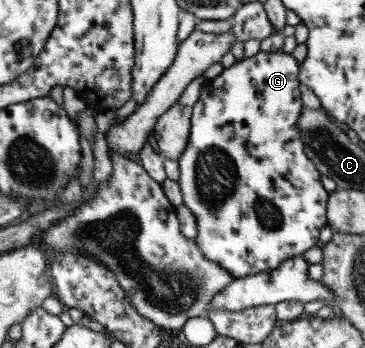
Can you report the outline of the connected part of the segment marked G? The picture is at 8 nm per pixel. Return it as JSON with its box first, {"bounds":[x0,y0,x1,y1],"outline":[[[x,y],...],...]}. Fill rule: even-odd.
{"bounds":[179,49,330,278],"outline":[[[282,49],[275,53],[260,52],[258,55],[236,62],[231,67],[225,68],[214,79],[210,80],[202,91],[200,100],[193,110],[191,137],[188,148],[179,160],[181,168],[180,188],[183,203],[191,210],[196,218],[198,235],[195,239],[201,246],[204,254],[214,262],[222,265],[232,272],[235,278],[244,278],[257,275],[267,270],[277,269],[289,258],[303,256],[307,250],[316,247],[320,242],[322,228],[328,225],[327,206],[330,194],[322,184],[322,173],[316,163],[311,159],[304,148],[303,130],[299,127],[299,118],[303,112],[302,94],[300,94],[299,74],[300,62],[296,61],[292,53]]]}

